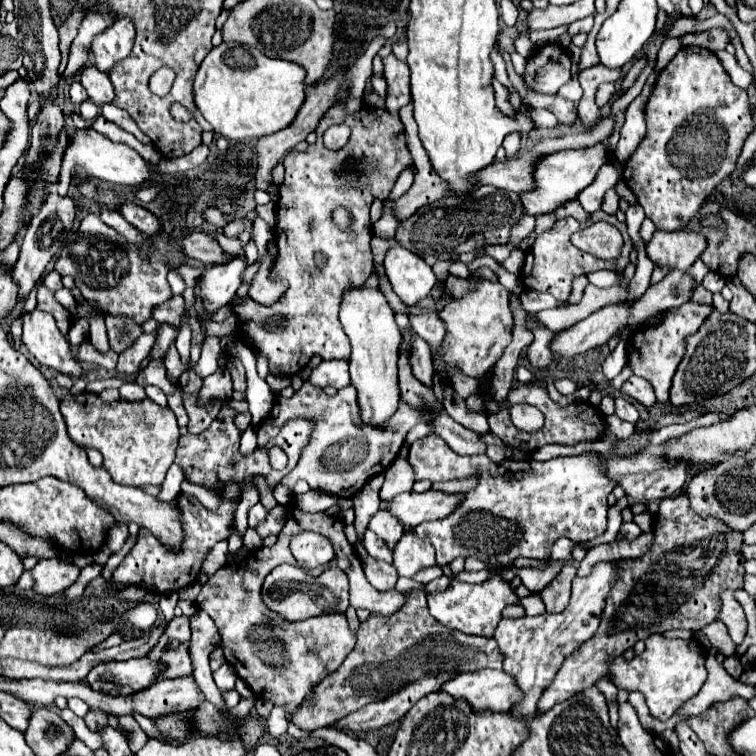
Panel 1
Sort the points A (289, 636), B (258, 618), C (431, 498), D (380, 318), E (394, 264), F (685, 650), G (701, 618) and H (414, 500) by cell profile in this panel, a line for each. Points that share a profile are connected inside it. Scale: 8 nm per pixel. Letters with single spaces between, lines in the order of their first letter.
A B
C H
D
E
F
G

